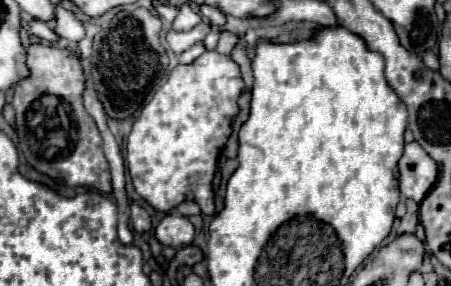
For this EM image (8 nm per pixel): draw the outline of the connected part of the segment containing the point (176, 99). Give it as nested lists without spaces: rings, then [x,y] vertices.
[[[211,50],[199,56],[189,66],[179,64],[177,68],[173,68],[165,86],[161,86],[155,92],[153,100],[141,110],[131,134],[127,136],[127,164],[137,194],[147,200],[155,210],[171,212],[181,202],[195,200],[201,206],[201,214],[215,214],[211,180],[219,152],[231,134],[231,122],[237,114],[237,98],[241,96],[241,92],[243,80],[239,74],[239,66],[229,56]]]

